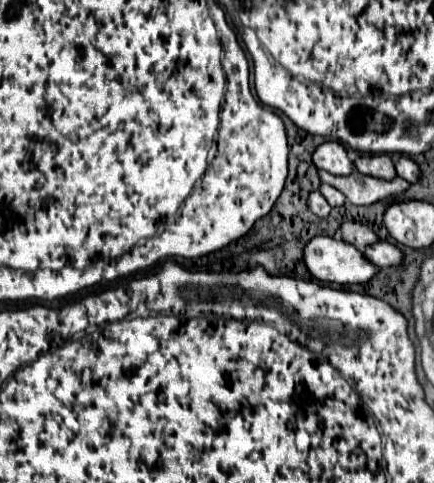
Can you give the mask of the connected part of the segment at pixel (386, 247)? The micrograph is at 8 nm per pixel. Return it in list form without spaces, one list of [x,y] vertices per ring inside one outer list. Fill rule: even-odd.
[[[377,242],[365,248],[365,258],[369,262],[373,262],[379,268],[387,268],[387,266],[399,266],[405,260],[405,252],[397,246],[397,244],[389,244],[389,242]]]

